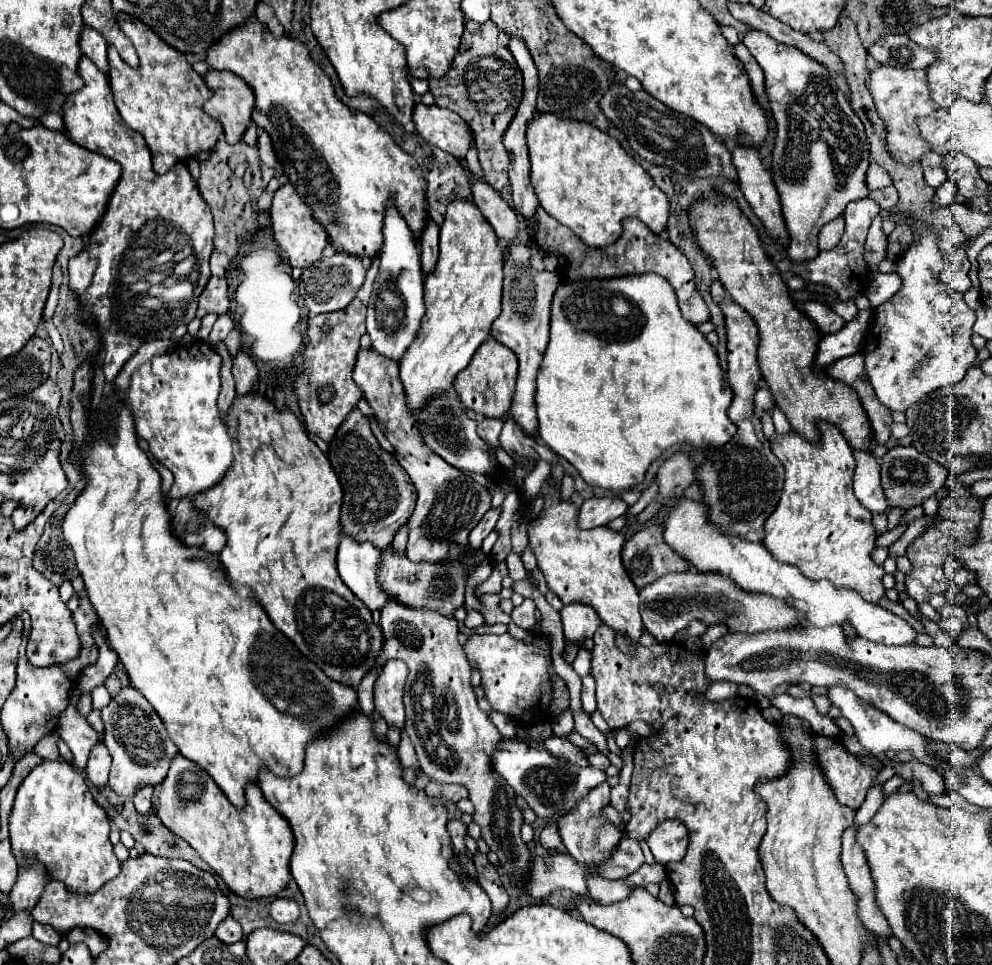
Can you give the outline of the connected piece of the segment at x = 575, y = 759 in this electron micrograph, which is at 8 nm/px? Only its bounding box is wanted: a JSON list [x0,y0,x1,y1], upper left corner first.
[544,735,590,767]

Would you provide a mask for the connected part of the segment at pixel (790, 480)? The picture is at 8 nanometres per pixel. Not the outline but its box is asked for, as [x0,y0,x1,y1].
[764,421,884,603]

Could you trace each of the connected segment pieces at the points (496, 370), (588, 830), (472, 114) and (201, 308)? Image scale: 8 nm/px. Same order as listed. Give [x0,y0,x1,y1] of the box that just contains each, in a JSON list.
[[454,337,518,417],[558,783,624,865],[428,21,522,191],[198,277,228,319]]

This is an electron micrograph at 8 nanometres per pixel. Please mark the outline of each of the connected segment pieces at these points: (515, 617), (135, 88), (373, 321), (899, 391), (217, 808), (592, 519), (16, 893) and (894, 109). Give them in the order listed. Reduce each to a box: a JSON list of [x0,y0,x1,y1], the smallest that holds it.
[[510,599,536,629],[108,15,222,175],[368,199,426,359],[862,229,976,411],[152,753,294,897],[578,497,628,529],[10,863,50,911],[866,65,938,165]]

